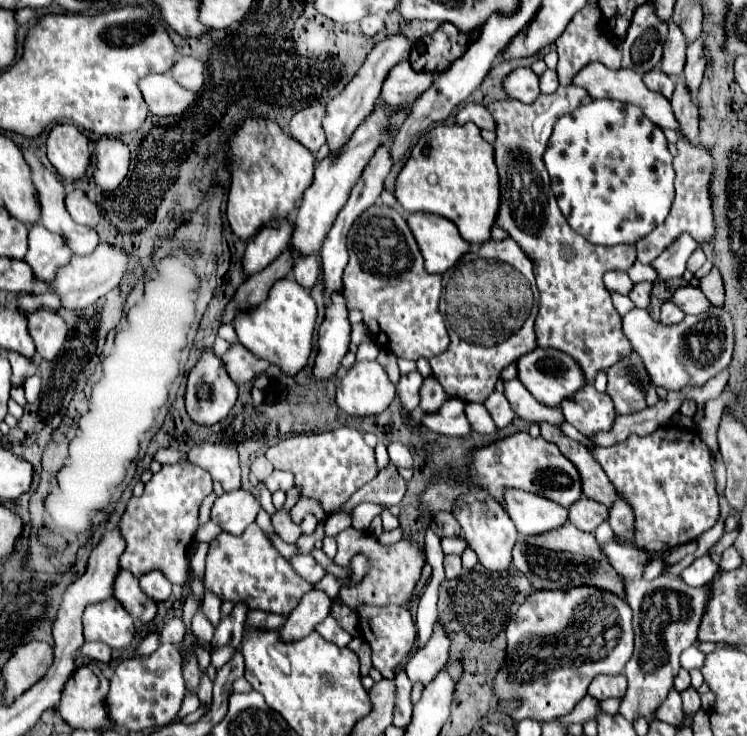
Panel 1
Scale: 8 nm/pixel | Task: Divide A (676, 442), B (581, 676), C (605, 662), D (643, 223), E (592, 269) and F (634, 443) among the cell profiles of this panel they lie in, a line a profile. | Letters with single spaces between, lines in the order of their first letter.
A F
B C
D
E

